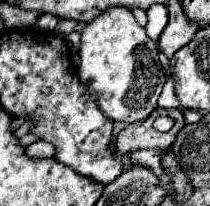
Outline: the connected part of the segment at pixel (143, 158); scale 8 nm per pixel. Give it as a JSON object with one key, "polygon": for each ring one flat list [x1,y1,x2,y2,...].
{"polygon":[[139,150,139,152,133,152,129,154,127,158,133,162,133,164,141,164,141,166,147,166,151,168,165,184,165,172,161,168,161,156,163,156,163,150]]}

